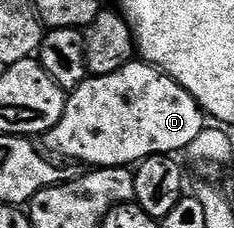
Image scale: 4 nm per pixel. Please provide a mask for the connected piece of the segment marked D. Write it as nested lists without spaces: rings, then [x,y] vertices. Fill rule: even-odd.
[[[135,59],[112,75],[87,76],[86,81],[67,96],[60,123],[45,133],[44,141],[51,154],[59,153],[70,161],[83,161],[86,167],[120,169],[137,166],[138,162],[149,157],[181,154],[207,125],[208,118],[196,99],[192,99],[192,95],[184,91],[176,79],[147,61]]]

